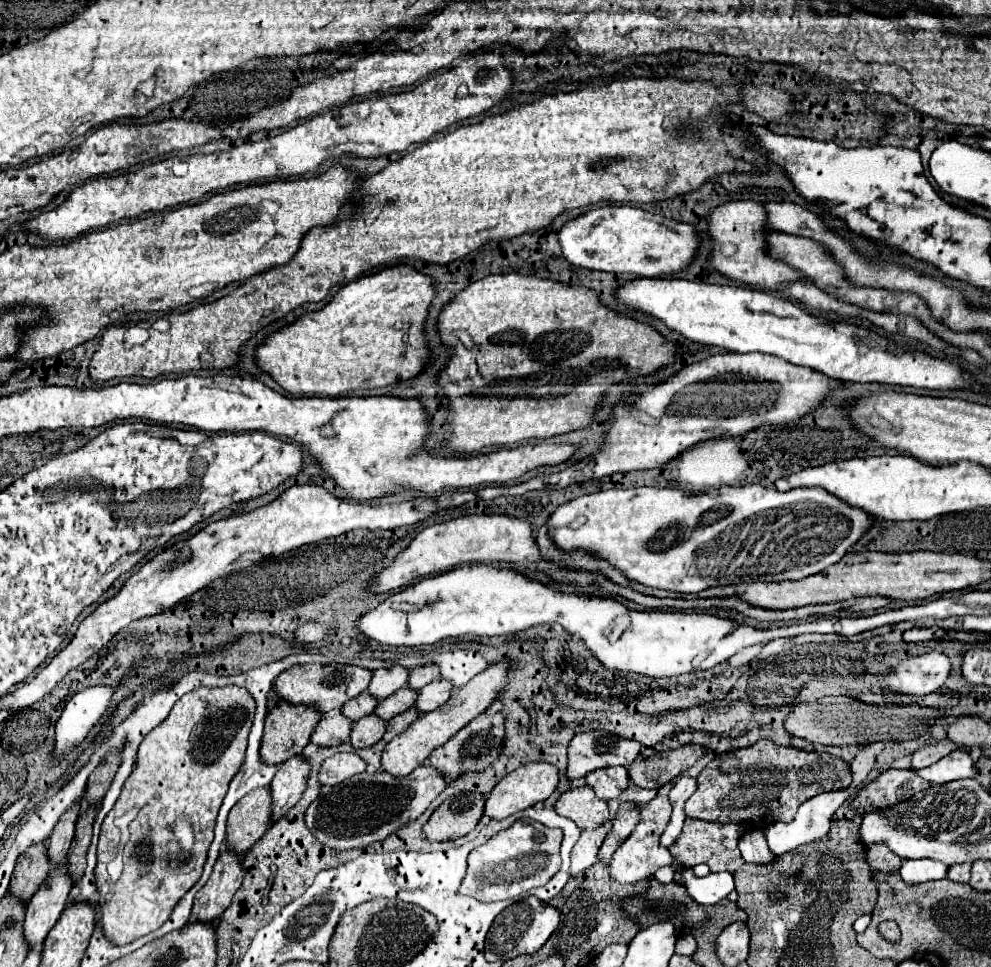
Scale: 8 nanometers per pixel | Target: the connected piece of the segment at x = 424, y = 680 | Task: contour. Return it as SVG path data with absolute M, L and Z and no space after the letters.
M422 665L422 667L416 667L416 669L410 671L410 677L408 677L406 685L414 691L420 691L424 685L432 683L436 677L438 677L438 667L436 665Z

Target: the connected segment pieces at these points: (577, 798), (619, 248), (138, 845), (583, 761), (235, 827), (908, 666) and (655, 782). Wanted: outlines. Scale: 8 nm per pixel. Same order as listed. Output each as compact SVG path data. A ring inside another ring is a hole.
M588 785L562 793L554 809L558 815L572 819L580 829L596 829L610 821L608 803L598 799Z
M628 205L598 207L584 215L578 215L572 221L566 221L558 231L558 241L562 245L562 253L566 261L576 267L612 271L612 273L632 273L638 277L660 277L662 273L676 273L690 263L698 247L698 239L692 225L678 223L660 215L652 215L644 209L628 207Z
M200 687L186 693L172 707L170 715L140 743L136 767L126 779L116 805L106 815L98 841L98 865L94 875L100 895L100 925L110 943L126 945L160 929L176 903L200 879L208 847L214 839L218 809L228 791L228 783L244 759L254 709L254 699L242 687ZM198 691L212 691L212 703L204 701Z
M606 731L578 733L568 745L568 769L570 781L586 777L590 771L610 765L628 767L640 751L640 743L620 739Z
M258 789L240 799L230 815L226 825L226 847L244 855L270 827L270 789Z
M926 651L896 665L886 683L882 685L882 689L894 689L898 693L912 695L928 695L944 685L948 671L950 661L944 653Z
M688 743L678 749L660 751L648 759L634 761L628 767L628 775L634 785L646 789L658 789L670 781L674 781L682 771L690 769L700 757L706 755L706 747Z

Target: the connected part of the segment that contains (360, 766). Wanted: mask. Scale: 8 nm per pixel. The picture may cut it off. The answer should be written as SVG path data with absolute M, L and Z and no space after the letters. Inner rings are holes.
M338 753L322 763L318 781L320 781L320 785L336 785L348 777L354 777L356 773L362 773L364 769L366 769L366 763L360 759L360 755Z

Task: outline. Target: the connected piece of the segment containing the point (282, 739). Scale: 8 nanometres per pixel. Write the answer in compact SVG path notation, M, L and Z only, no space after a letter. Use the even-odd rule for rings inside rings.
M278 701L266 717L260 759L268 765L282 765L286 759L298 755L308 745L318 721L320 715L316 709Z

